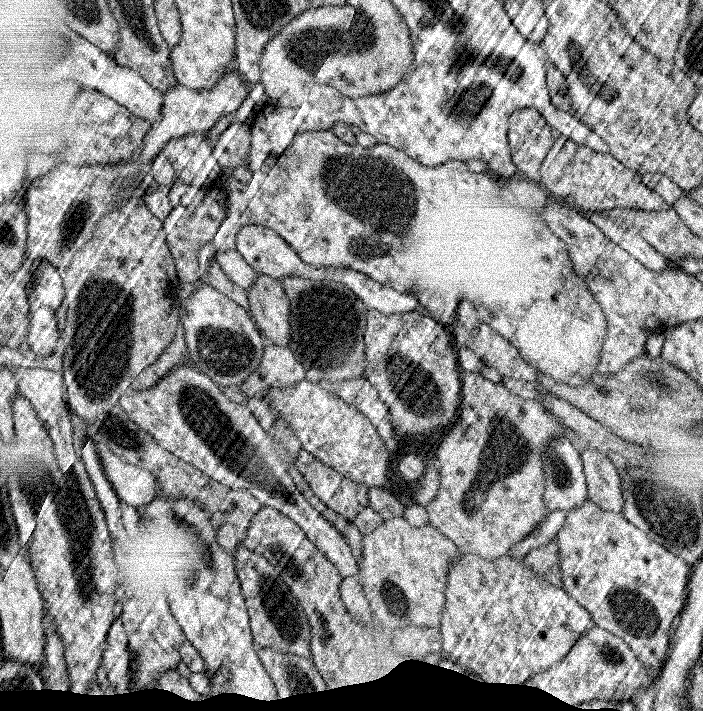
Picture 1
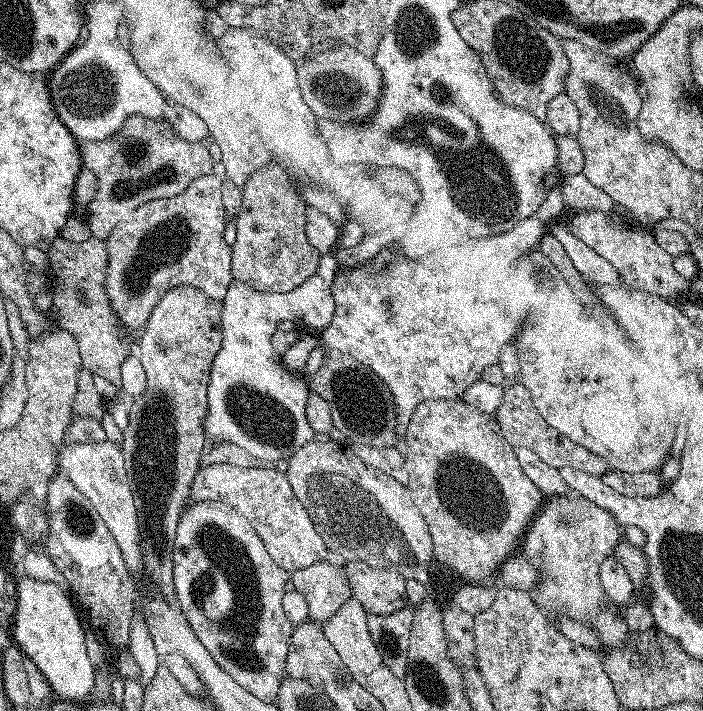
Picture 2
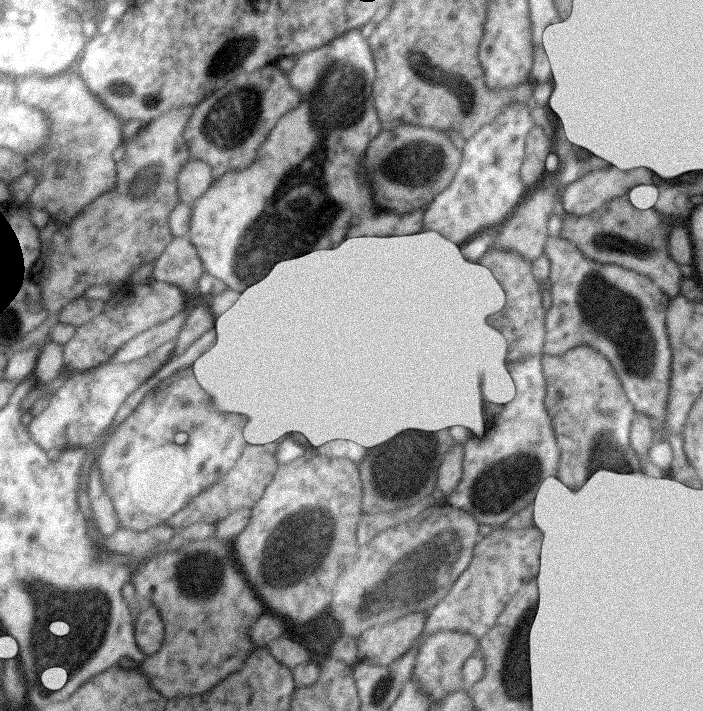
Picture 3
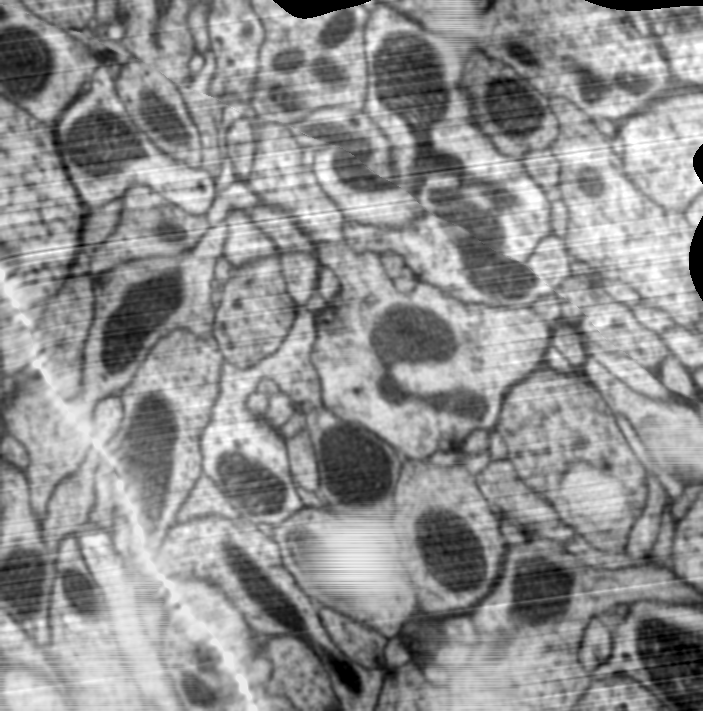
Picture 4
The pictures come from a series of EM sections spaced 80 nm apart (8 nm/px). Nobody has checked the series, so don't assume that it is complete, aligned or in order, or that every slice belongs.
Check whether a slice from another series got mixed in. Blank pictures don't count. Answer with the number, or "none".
none

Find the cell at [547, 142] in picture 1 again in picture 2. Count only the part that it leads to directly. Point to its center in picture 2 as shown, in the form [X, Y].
[578, 195]

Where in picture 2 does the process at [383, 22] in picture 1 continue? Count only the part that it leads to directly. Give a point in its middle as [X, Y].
[340, 84]

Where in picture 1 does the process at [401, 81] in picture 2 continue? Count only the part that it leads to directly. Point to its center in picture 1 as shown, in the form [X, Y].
[471, 71]

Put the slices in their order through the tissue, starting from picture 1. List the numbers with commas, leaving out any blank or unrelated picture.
1, 4, 3, 2

